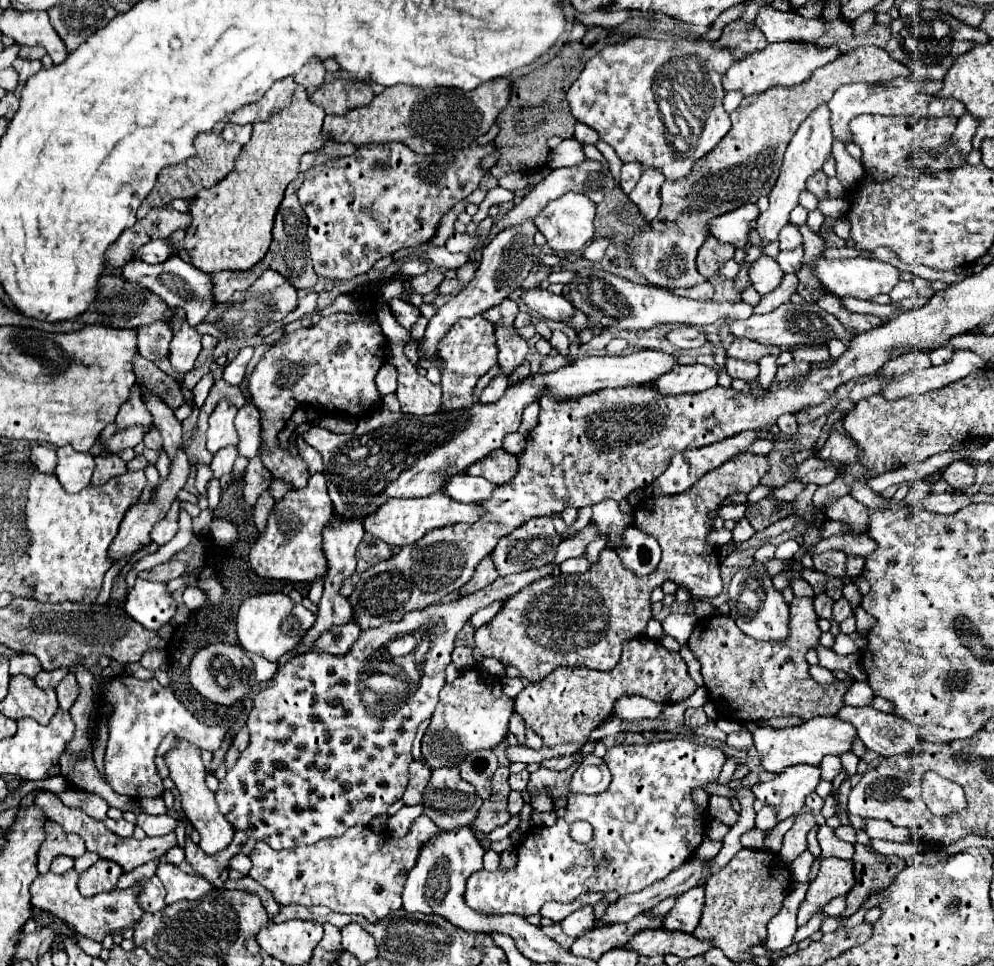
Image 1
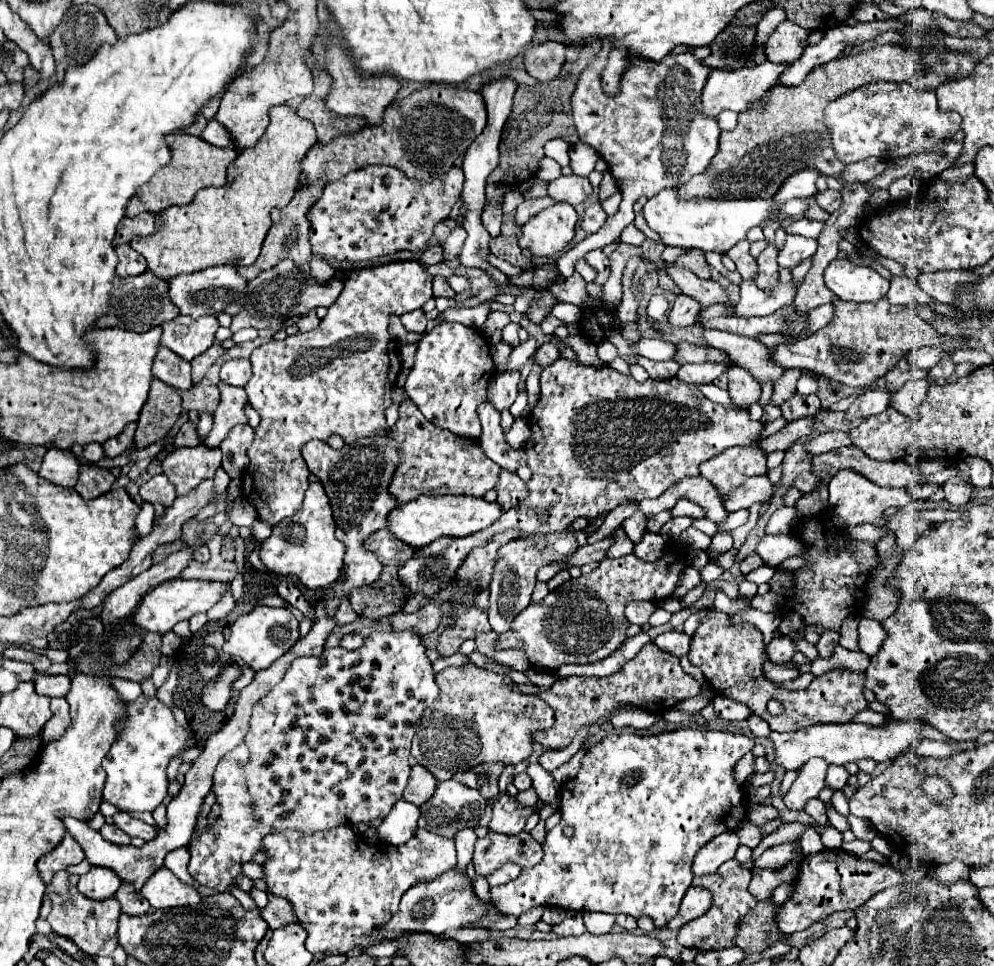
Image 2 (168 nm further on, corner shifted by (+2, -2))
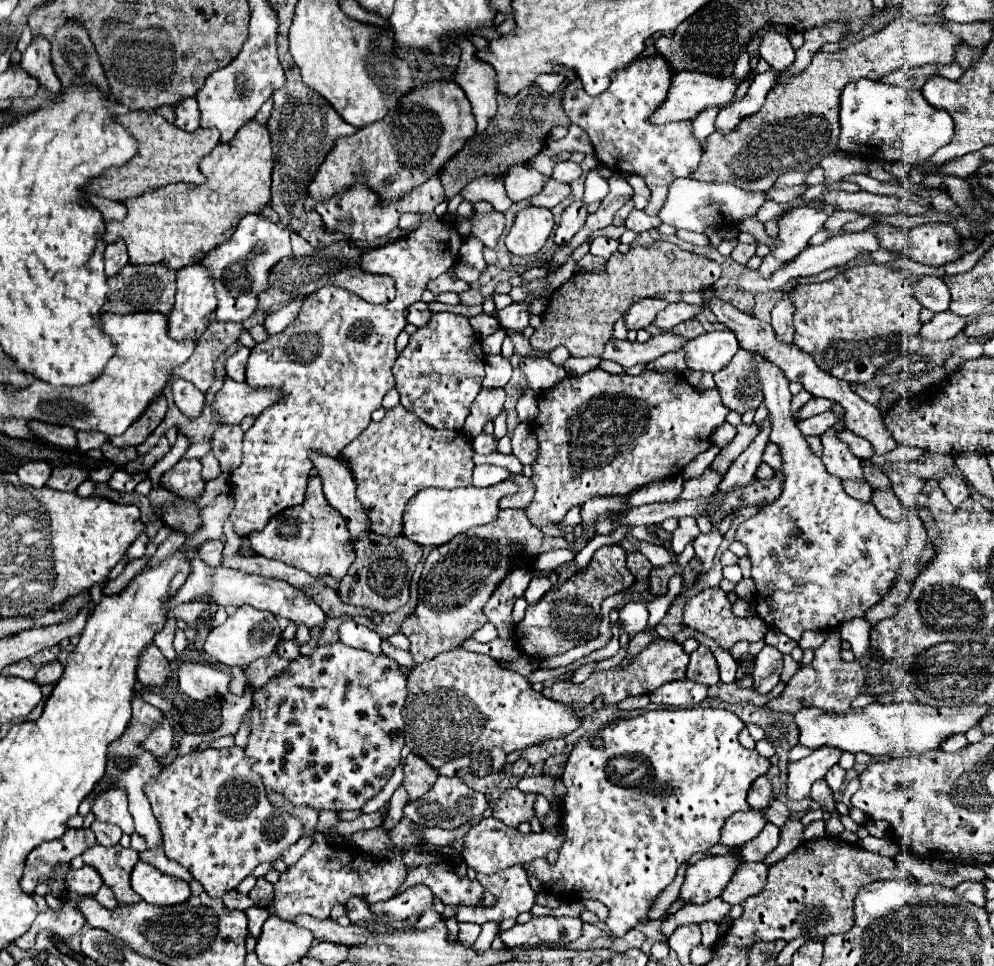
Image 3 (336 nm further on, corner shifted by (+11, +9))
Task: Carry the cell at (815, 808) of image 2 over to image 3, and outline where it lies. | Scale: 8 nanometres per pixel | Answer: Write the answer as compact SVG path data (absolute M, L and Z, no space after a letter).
M813 820L807 828L805 828L805 838L823 838L825 836L825 820Z

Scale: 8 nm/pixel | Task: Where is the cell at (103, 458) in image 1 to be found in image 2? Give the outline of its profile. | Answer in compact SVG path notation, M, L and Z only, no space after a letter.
M80 469L74 491L84 499L96 499L110 491L114 479L116 477L108 469Z

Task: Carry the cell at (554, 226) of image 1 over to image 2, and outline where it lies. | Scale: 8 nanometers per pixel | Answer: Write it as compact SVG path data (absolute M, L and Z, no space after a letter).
M556 203L522 225L518 245L528 249L532 257L552 257L572 241L576 221L578 215L570 203Z

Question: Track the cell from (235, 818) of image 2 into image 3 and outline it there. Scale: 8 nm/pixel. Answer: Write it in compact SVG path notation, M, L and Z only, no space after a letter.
M239 746L219 750L207 748L175 758L173 764L163 768L157 780L145 784L145 794L149 796L155 818L159 820L167 858L187 868L193 878L203 884L203 890L209 896L221 898L225 892L237 888L237 884L247 878L257 864L281 858L281 852L303 836L299 820L287 812L273 810L271 802L267 800L261 776L251 770L245 752Z

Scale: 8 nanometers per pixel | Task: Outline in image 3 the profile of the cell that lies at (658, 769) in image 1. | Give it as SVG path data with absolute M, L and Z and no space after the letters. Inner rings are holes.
M679 708L679 710L655 710L655 712L643 712L635 718L629 718L629 720L617 720L613 724L605 724L601 726L599 730L595 732L589 732L585 736L581 736L569 758L567 758L567 764L565 764L565 770L563 770L563 776L561 776L561 782L565 784L567 792L565 796L561 798L561 830L565 832L565 844L559 848L559 858L555 864L549 864L545 858L541 860L533 860L529 864L519 864L525 874L529 878L535 878L549 894L553 896L561 896L561 898L573 898L573 900L599 900L603 902L607 908L609 908L609 918L607 918L607 926L611 930L613 936L623 936L627 930L643 924L649 920L649 910L653 908L657 896L673 882L679 866L683 862L687 862L693 854L697 852L707 852L711 846L717 844L719 840L719 832L725 824L725 820L739 812L739 810L749 810L749 804L747 804L747 792L751 788L751 784L755 782L755 778L763 776L767 770L769 770L769 760L759 756L757 750L747 750L739 744L737 740L737 734L745 728L745 722L733 714L733 712L727 712L727 710L719 710L719 708ZM593 740L601 740L601 746L595 746ZM645 776L651 776L651 788L643 788L643 784L647 782Z

